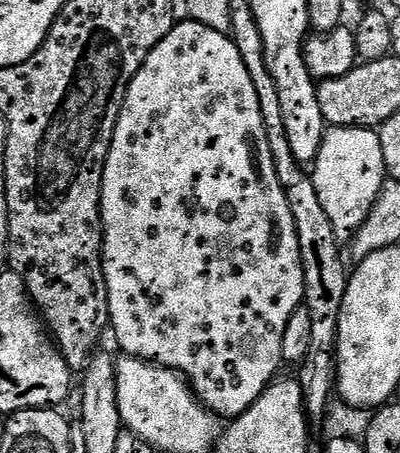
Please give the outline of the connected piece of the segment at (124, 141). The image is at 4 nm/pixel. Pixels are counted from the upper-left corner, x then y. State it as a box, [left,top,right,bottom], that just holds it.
[102,21,306,419]

